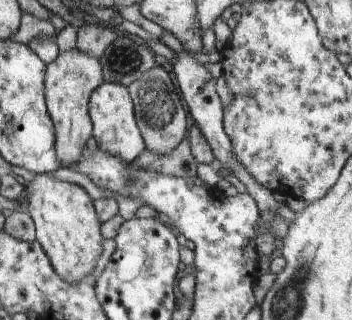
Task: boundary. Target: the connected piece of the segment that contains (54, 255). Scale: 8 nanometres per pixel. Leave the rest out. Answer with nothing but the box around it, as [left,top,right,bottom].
[25,172,103,284]

